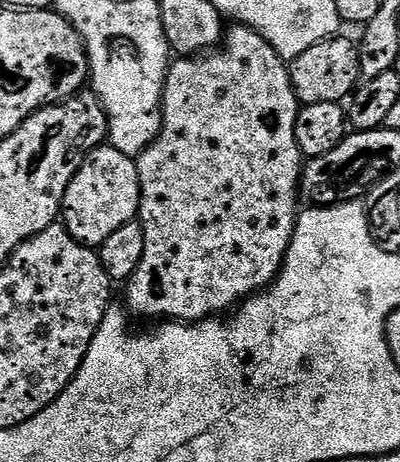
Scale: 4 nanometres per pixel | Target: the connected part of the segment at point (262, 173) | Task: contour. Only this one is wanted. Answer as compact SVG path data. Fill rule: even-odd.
M235 25L232 28L232 31L230 28L224 34L221 45L214 49L194 57L179 57L172 62L167 71L163 90L163 124L159 130L159 136L135 159L139 174L137 219L142 223L145 233L145 253L141 257L141 265L137 265L137 269L126 284L128 287L125 307L132 316L140 315L143 319L155 319L151 321L176 323L197 323L201 319L222 316L243 300L267 290L279 276L287 256L287 250L295 232L297 208L300 206L298 203L301 203L301 180L305 162L305 156L299 152L295 136L301 104L299 98L293 93L291 72L285 60L252 27Z

